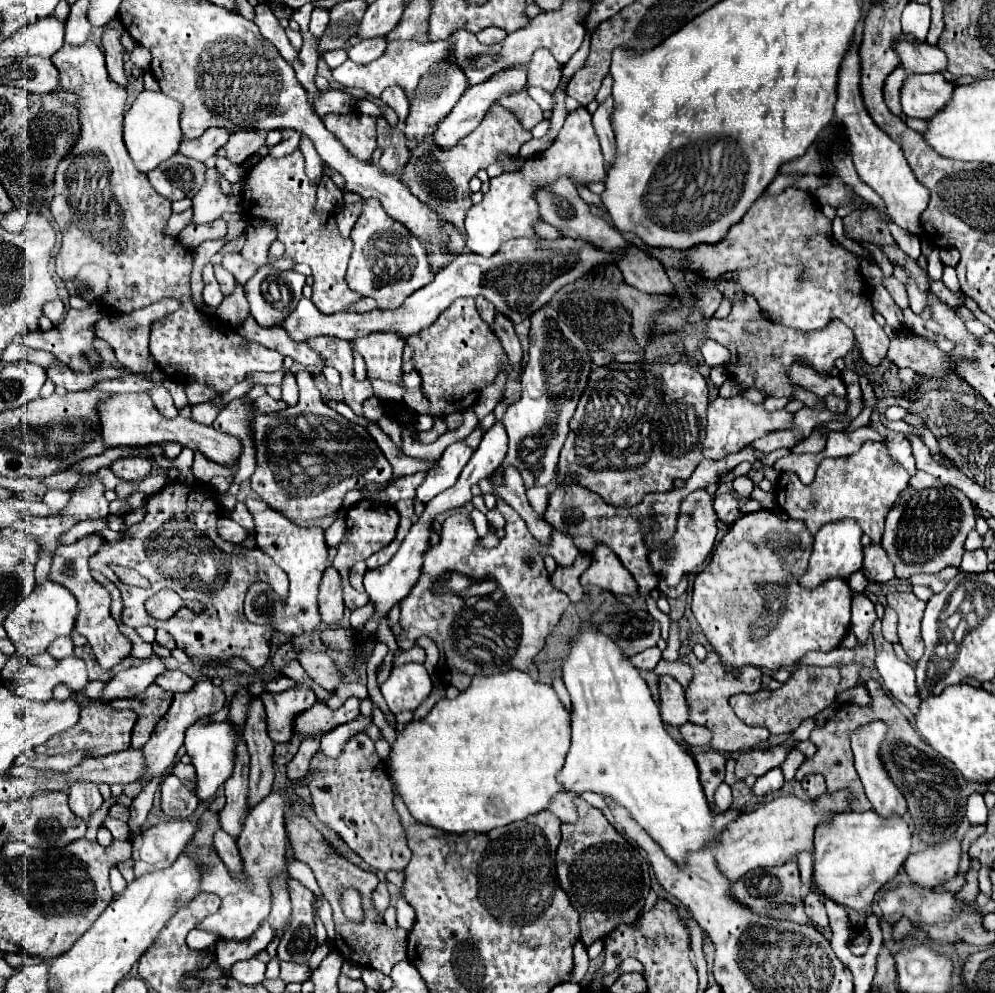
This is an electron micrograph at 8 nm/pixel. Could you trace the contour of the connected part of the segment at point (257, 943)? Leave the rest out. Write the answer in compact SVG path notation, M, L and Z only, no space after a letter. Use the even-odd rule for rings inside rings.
M264 920L260 928L246 940L220 940L216 946L218 964L226 968L238 960L254 958L258 952L262 952L272 942L272 936L274 936L274 928L270 926L268 920Z

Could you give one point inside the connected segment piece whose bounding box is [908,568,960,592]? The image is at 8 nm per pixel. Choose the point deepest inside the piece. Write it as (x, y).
(937, 582)

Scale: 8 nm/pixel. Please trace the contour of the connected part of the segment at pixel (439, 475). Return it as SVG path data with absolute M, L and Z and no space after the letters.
M464 440L450 444L444 450L442 458L436 462L436 466L428 470L426 480L416 490L416 498L422 500L422 502L428 502L436 494L440 494L446 488L450 488L456 482L456 478L460 476L462 468L468 464L472 454L474 454L474 450Z

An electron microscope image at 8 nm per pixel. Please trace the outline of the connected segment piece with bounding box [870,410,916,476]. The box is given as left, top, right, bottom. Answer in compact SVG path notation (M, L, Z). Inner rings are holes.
M876 410L872 411L870 428L874 428L880 436L884 436L884 444L886 444L890 456L892 456L898 464L902 464L910 476L913 476L916 471L916 465L908 438L906 438L904 434L900 434L900 432L892 432L892 430L888 430L888 428L880 422L880 414L878 414Z

